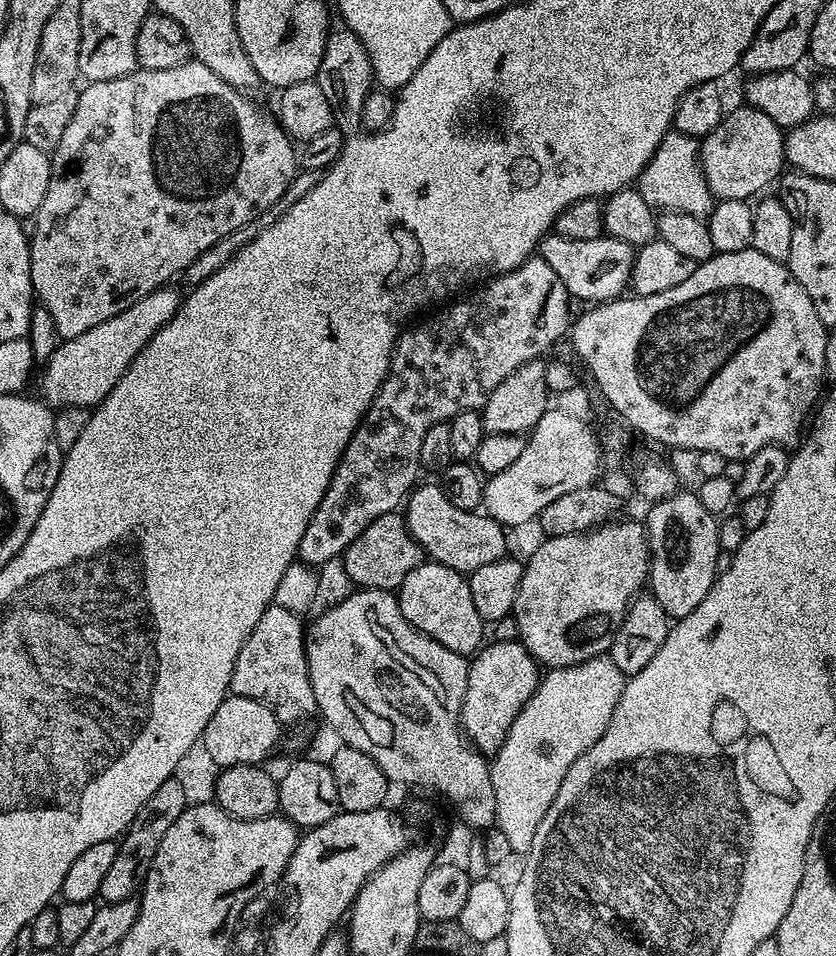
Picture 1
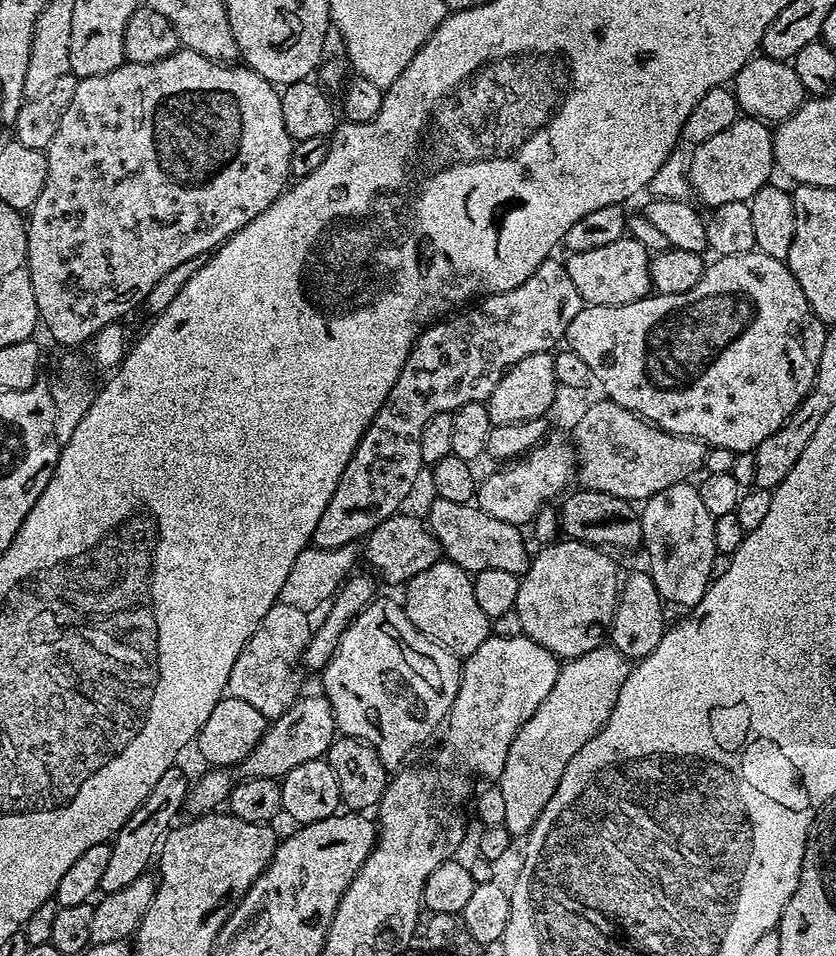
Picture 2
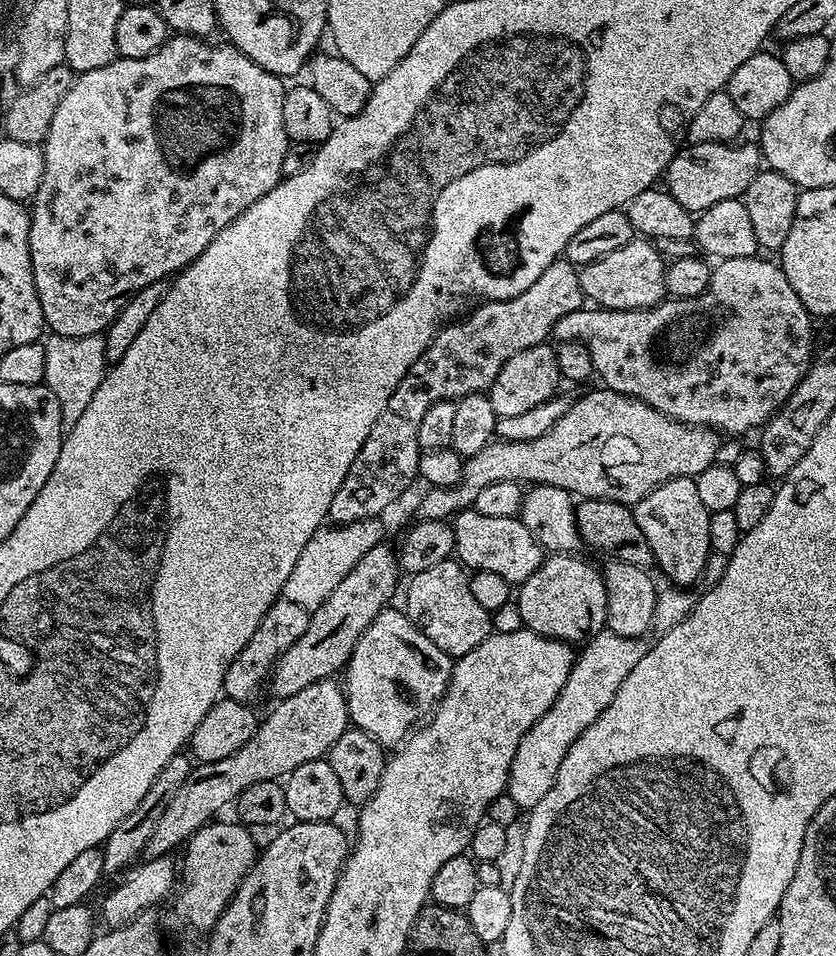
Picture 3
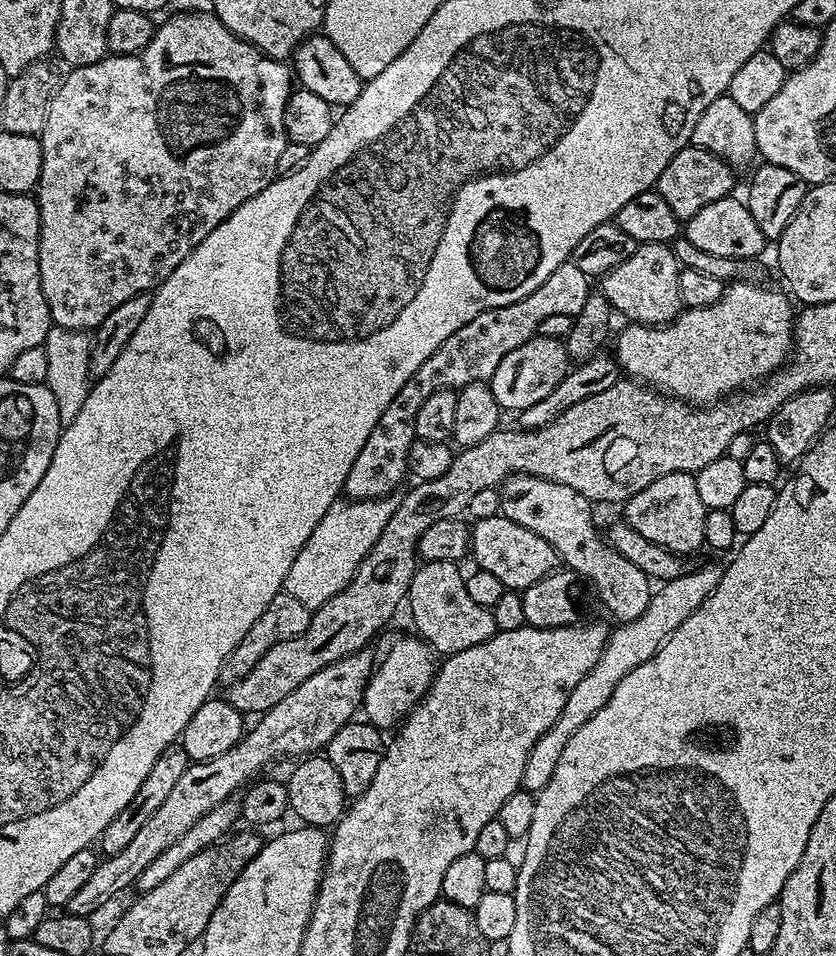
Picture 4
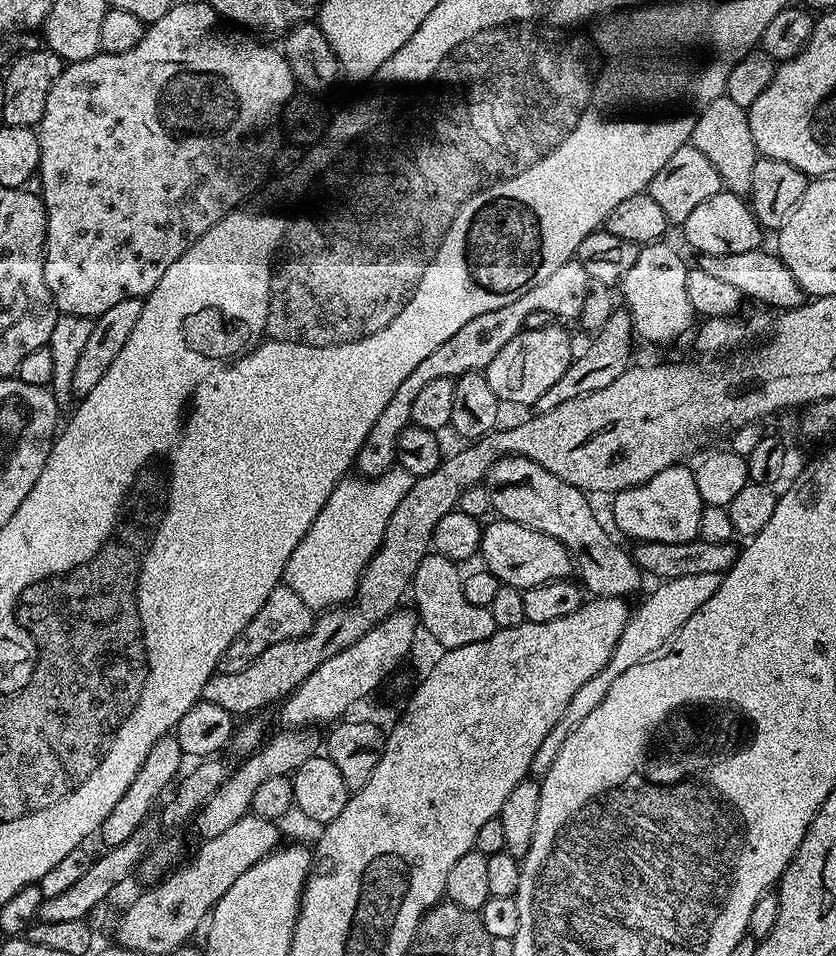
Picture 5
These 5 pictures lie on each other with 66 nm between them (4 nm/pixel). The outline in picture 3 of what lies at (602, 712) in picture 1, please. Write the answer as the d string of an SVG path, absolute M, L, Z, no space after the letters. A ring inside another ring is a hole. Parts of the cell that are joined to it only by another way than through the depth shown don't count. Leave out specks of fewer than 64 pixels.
M601 630L583 645L584 653L575 657L570 678L566 678L566 686L562 686L562 694L558 694L554 706L538 718L518 744L506 789L506 795L514 798L517 809L531 810L546 798L546 790L554 786L558 766L562 766L562 758L566 758L570 746L574 746L582 730L586 730L586 726L590 726L602 710L614 702L614 694L618 694L618 686L626 682L626 674L642 662L649 649L649 645L644 643L643 639L635 640Z

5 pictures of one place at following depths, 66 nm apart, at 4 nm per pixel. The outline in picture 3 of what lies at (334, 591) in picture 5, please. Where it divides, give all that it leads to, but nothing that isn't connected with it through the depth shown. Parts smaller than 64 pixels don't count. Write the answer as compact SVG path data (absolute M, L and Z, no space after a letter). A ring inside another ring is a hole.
M379 519L359 520L353 524L339 526L324 526L315 532L302 546L302 554L298 554L298 562L294 562L294 570L290 570L290 578L286 578L286 586L282 593L283 599L294 602L298 606L309 610L322 606L330 594L334 594L338 582L358 566L358 558L374 546L378 546L385 539L384 528Z

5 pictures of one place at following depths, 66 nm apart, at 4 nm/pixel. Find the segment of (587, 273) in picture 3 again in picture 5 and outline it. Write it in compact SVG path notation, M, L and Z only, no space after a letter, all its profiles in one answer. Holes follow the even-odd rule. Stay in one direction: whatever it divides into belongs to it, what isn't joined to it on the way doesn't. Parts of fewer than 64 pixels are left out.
M665 242L643 245L634 266L626 270L622 281L626 310L632 318L632 331L652 344L672 344L691 333L697 319L686 294L686 274L689 265Z

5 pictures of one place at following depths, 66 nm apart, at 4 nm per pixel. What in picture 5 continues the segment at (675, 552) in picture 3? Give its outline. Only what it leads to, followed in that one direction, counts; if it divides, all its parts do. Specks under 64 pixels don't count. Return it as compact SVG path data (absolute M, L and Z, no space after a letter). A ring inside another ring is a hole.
M676 464L638 486L617 492L611 500L615 531L629 536L632 542L690 542L700 535L698 522L706 505L699 496L695 471L684 464Z

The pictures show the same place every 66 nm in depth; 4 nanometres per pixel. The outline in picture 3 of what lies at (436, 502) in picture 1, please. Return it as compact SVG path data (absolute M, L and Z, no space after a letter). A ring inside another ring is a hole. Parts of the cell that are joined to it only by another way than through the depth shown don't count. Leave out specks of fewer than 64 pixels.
M465 510L456 513L451 526L456 543L455 559L465 569L478 572L490 570L490 574L499 574L510 585L524 584L526 578L530 578L530 574L534 574L534 570L538 570L540 563L546 559L544 547L516 516L490 518L490 514Z

